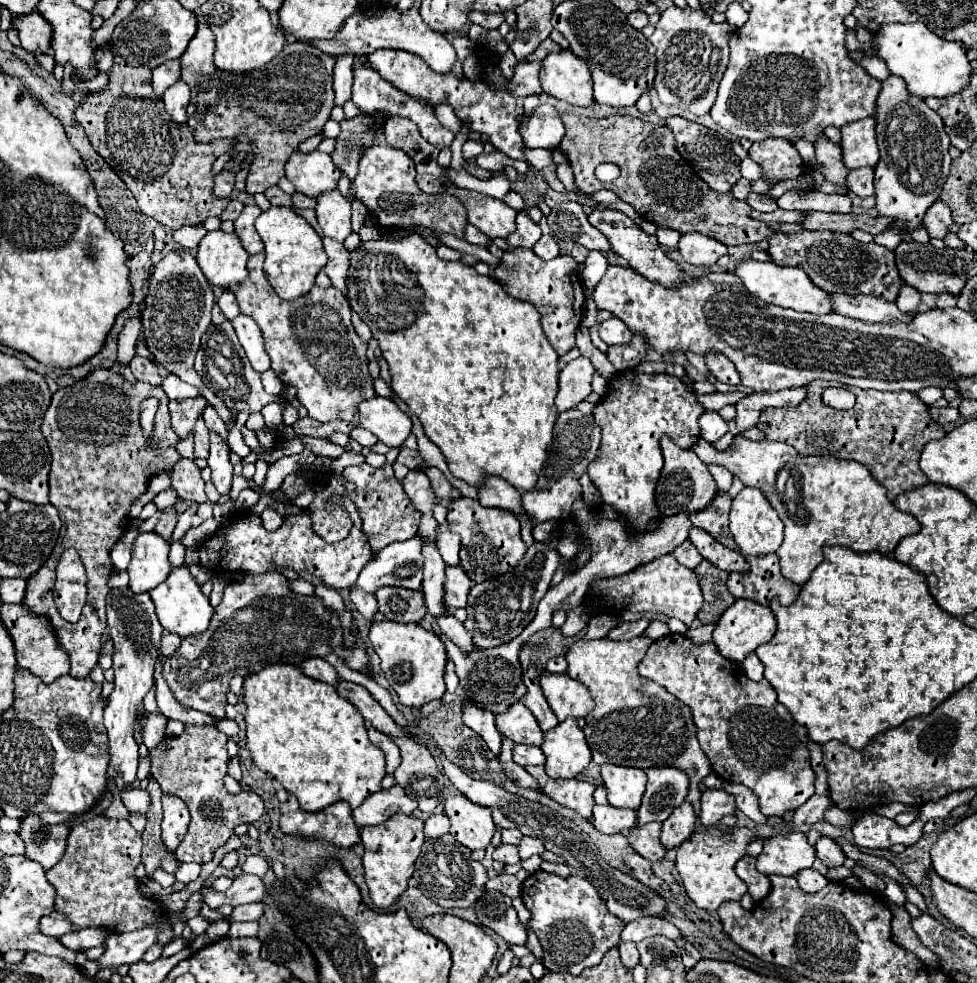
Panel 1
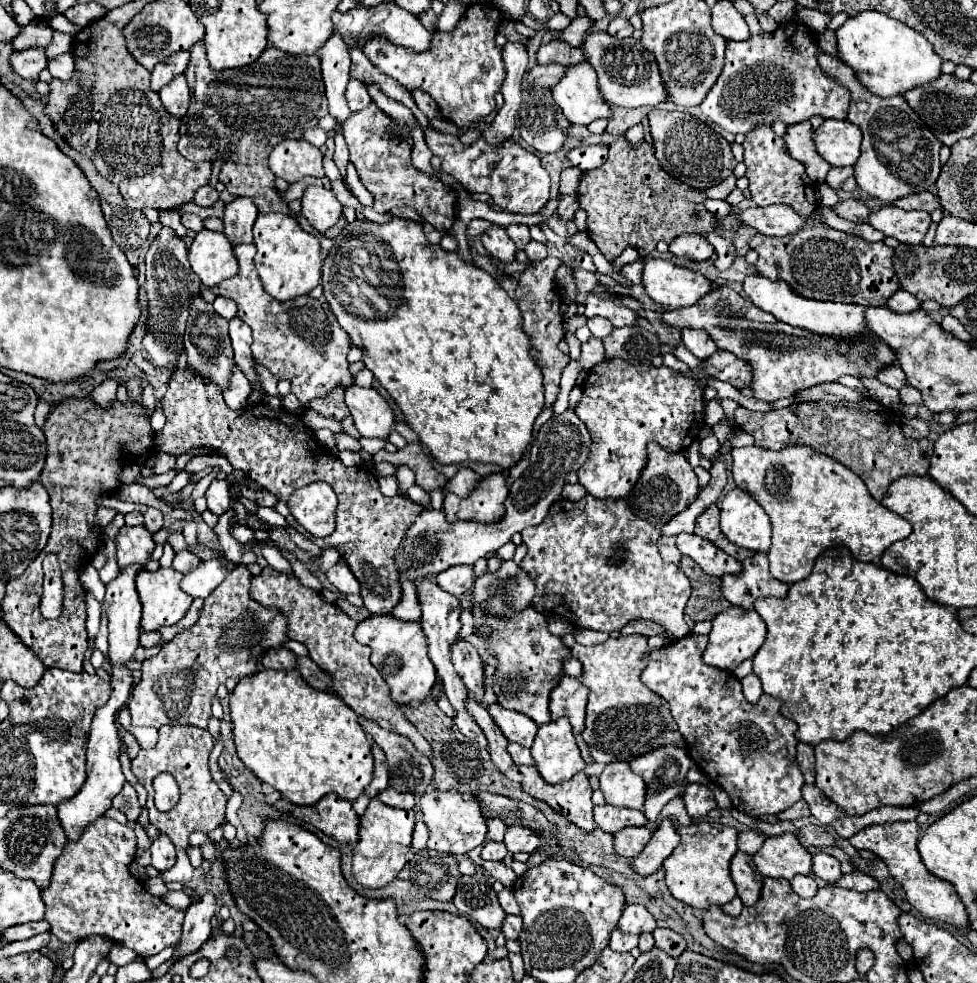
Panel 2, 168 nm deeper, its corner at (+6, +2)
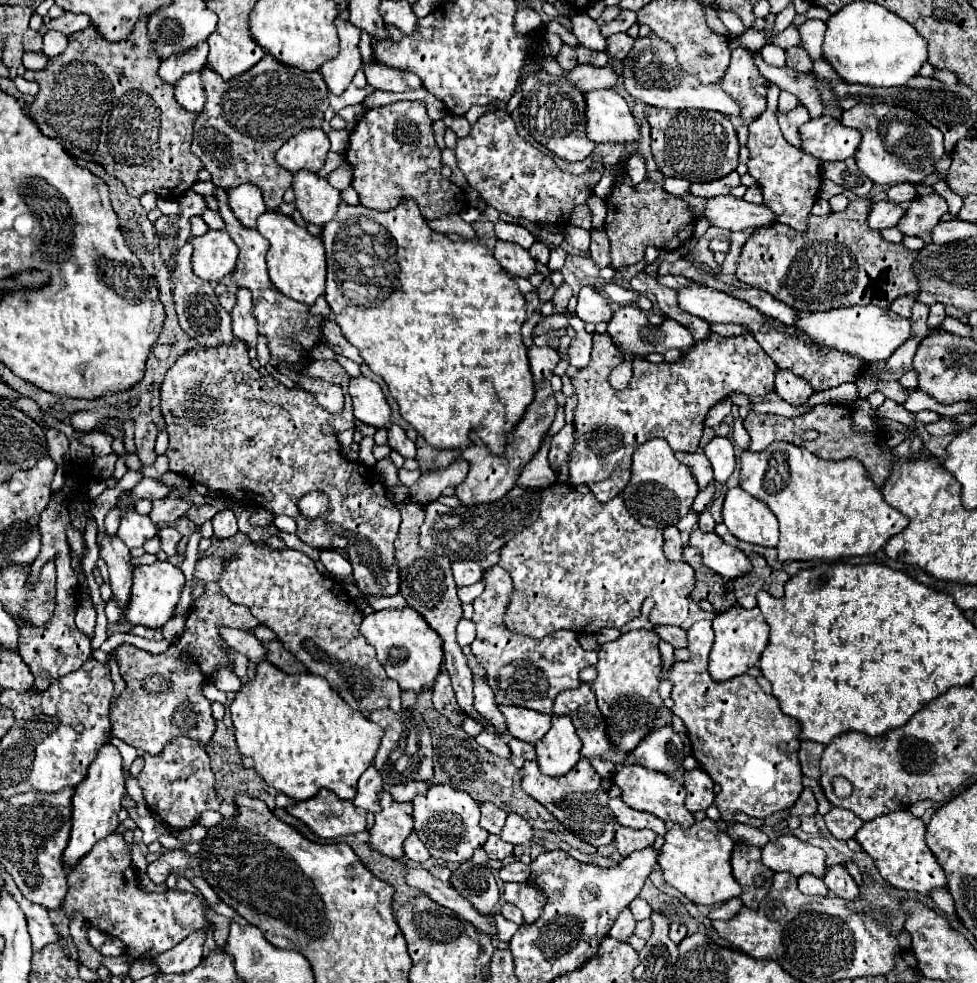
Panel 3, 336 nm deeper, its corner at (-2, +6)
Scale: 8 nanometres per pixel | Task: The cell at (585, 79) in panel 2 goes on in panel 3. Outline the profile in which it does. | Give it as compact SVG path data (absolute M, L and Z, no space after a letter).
M614 90L586 94L588 138L596 144L634 144L640 140L636 124L626 100Z

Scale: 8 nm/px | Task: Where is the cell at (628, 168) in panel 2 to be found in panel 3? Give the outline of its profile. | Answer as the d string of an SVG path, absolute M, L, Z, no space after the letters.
M618 176L612 194L606 198L608 216L604 230L610 238L610 258L612 268L626 268L644 258L644 250L654 246L658 250L678 250L692 238L694 216L688 210L688 204L676 196L664 192L662 186L644 180L636 190L630 186L630 176Z

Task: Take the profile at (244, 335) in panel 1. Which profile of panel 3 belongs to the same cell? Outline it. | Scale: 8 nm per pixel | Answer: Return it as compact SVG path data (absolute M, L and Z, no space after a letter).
M246 288L236 290L236 306L232 308L230 316L232 316L232 332L234 332L234 336L240 338L240 340L246 340L246 344L250 348L254 348L258 330L256 330L256 318L252 314L250 290L246 290Z

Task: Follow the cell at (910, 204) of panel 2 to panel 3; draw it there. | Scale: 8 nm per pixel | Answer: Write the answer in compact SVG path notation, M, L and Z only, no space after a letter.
M904 182L904 184L894 184L894 186L890 186L888 192L886 192L886 196L888 196L890 202L902 204L902 202L914 200L914 198L916 198L916 190L914 190L914 184L906 184L906 182Z

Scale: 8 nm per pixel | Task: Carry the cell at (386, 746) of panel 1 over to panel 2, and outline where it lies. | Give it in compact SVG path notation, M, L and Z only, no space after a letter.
M376 742L372 744L372 754L374 754L374 778L372 778L370 786L366 788L366 794L370 798L374 798L380 790L384 790L388 786L388 764L382 754L382 748Z

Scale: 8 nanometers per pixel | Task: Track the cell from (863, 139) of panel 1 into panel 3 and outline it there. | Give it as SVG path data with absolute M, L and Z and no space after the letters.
M832 116L812 118L800 128L800 148L818 160L852 158L858 144L858 130L842 126Z

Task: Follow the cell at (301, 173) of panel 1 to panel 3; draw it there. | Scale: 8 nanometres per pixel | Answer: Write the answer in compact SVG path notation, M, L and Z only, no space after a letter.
M306 128L284 142L284 146L276 152L276 162L292 174L298 170L318 172L324 166L328 150L330 142L322 128Z

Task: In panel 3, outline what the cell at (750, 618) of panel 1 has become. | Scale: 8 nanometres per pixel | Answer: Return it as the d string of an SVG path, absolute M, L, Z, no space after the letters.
M736 604L734 608L720 612L712 620L712 628L714 628L716 638L714 638L714 646L710 652L708 672L710 672L710 676L714 676L716 682L726 682L736 676L742 676L748 672L748 668L758 664L760 654L764 652L764 648L768 644L768 624L764 622L758 608L744 610L742 606Z

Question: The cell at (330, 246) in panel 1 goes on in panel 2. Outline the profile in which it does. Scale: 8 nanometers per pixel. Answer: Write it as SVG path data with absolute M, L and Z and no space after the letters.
M198 40L190 48L190 62L184 72L190 86L190 106L184 118L180 120L180 142L178 152L186 160L212 160L218 148L224 148L226 142L232 142L234 152L226 152L224 168L220 172L220 180L226 184L226 190L236 196L248 196L254 200L260 212L282 212L292 214L286 202L278 198L274 186L274 174L268 168L268 154L272 148L288 138L302 138L308 128L314 128L322 116L328 114L328 104L324 96L324 82L320 74L320 58L318 56L292 56L278 48L266 48L266 52L250 66L238 70L222 70L214 72L204 54L204 42Z

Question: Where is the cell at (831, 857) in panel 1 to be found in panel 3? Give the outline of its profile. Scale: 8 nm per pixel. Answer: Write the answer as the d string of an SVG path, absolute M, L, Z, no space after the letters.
M830 866L826 876L824 876L824 882L828 886L830 892L834 892L838 898L842 900L848 900L848 902L854 902L858 898L858 886L854 884L854 880L850 880L850 874L844 870L844 866Z

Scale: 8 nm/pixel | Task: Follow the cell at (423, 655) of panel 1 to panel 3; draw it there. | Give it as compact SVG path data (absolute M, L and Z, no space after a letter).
M412 608L380 610L364 616L360 624L360 634L368 644L376 648L378 662L384 666L388 678L396 680L402 690L422 692L430 688L440 672L442 664L442 638L422 620L422 616Z

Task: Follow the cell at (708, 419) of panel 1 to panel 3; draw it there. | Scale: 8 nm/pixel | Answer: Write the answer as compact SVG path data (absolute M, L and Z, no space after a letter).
M716 436L704 446L704 456L710 460L710 464L714 468L714 480L724 484L736 466L732 442L728 438Z

